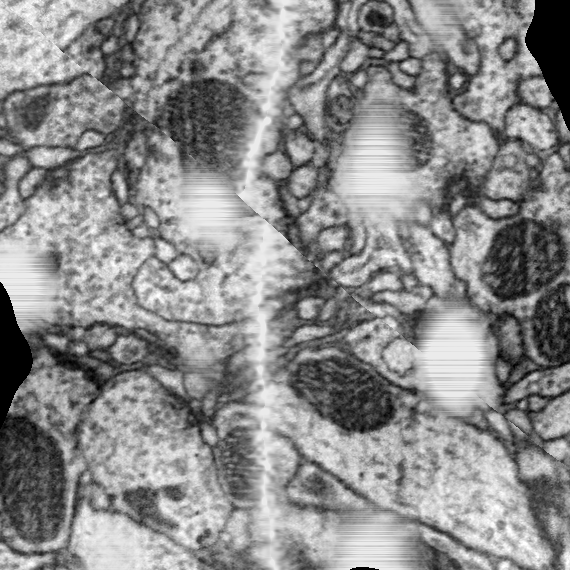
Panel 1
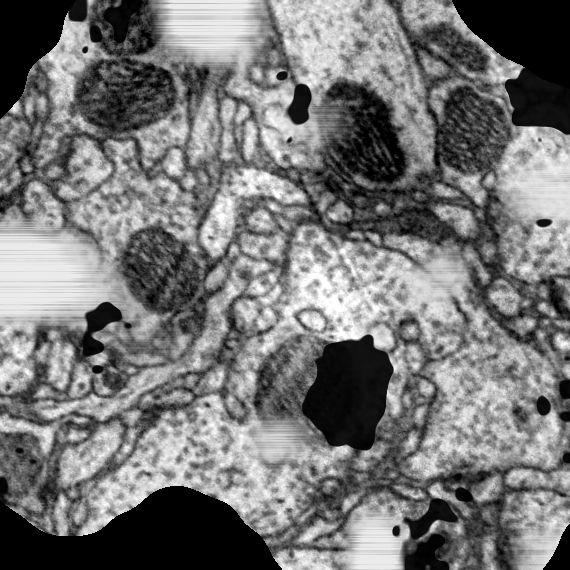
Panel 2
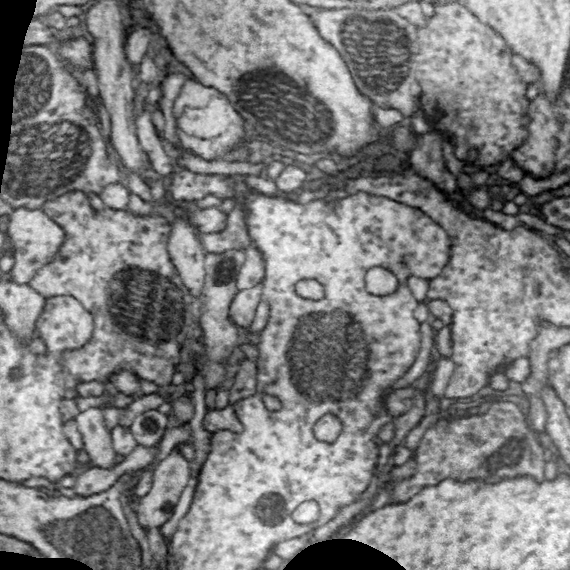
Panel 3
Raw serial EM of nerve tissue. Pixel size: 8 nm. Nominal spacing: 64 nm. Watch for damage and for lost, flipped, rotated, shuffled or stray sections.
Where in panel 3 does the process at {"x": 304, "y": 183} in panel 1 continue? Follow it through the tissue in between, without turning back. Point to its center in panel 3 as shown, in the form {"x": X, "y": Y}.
{"x": 252, "y": 270}

